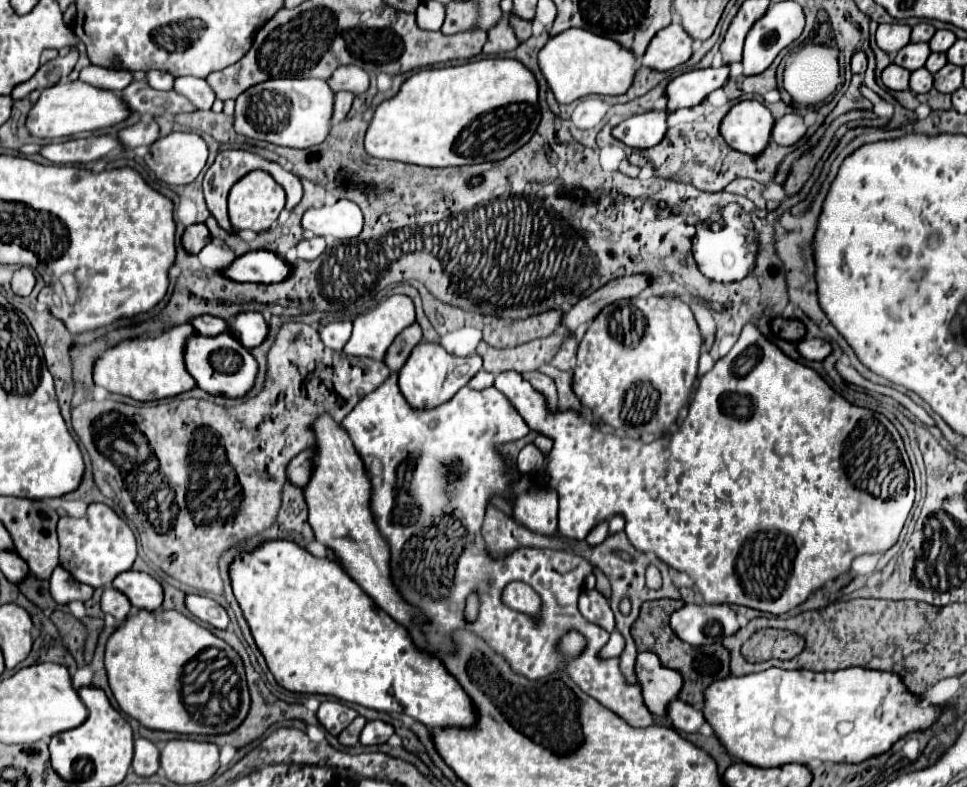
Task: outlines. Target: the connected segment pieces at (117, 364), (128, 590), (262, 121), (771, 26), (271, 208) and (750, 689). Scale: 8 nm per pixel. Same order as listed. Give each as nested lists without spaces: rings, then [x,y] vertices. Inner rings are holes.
[[[190,323],[176,325],[158,337],[130,339],[122,341],[110,351],[102,353],[94,365],[94,383],[108,389],[110,393],[126,395],[136,401],[158,401],[166,397],[176,397],[180,393],[192,391],[196,381],[186,373],[186,363],[182,353],[186,351],[186,341],[198,333]]]
[[[126,571],[126,573],[120,573],[112,581],[112,585],[118,591],[122,591],[136,609],[156,611],[162,607],[162,601],[164,601],[162,585],[148,573]]]
[[[270,79],[262,81],[236,99],[234,129],[238,135],[268,141],[280,147],[306,149],[326,139],[330,131],[334,93],[322,79]]]
[[[796,1],[770,3],[768,11],[750,27],[750,33],[746,35],[744,57],[742,57],[744,75],[762,73],[786,45],[790,45],[794,39],[800,37],[802,29],[804,29],[804,13],[802,13],[802,7]]]
[[[256,169],[256,171],[250,171],[246,177],[242,177],[232,189],[230,189],[230,195],[228,195],[228,211],[230,211],[230,223],[234,225],[236,231],[242,231],[242,229],[252,229],[256,233],[260,231],[266,231],[270,229],[280,211],[284,209],[284,203],[286,203],[286,193],[284,189],[274,181],[272,175],[264,173],[262,169]]]
[[[850,667],[842,671],[784,671],[766,669],[762,673],[726,677],[706,689],[704,717],[732,757],[756,767],[778,767],[812,759],[832,763],[862,763],[886,753],[898,739],[930,729],[944,711],[944,705],[920,705],[920,695],[906,689],[902,677],[888,671]]]

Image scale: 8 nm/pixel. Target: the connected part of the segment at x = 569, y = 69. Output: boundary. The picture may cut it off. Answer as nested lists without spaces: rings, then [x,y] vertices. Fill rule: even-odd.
[[[566,29],[554,37],[538,51],[538,67],[554,93],[558,103],[572,103],[586,95],[620,95],[626,93],[634,77],[632,51],[620,47],[608,37],[594,35],[584,29]]]

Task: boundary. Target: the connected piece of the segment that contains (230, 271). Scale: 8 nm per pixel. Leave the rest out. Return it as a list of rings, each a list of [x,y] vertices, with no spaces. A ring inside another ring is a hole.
[[[250,251],[238,257],[224,273],[240,283],[278,283],[290,277],[292,265],[274,251]]]

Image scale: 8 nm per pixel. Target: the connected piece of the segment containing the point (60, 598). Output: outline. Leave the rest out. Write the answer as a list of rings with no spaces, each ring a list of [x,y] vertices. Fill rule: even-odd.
[[[56,567],[50,577],[50,593],[58,605],[68,605],[70,601],[88,601],[94,589],[90,585],[78,583],[66,569]]]

